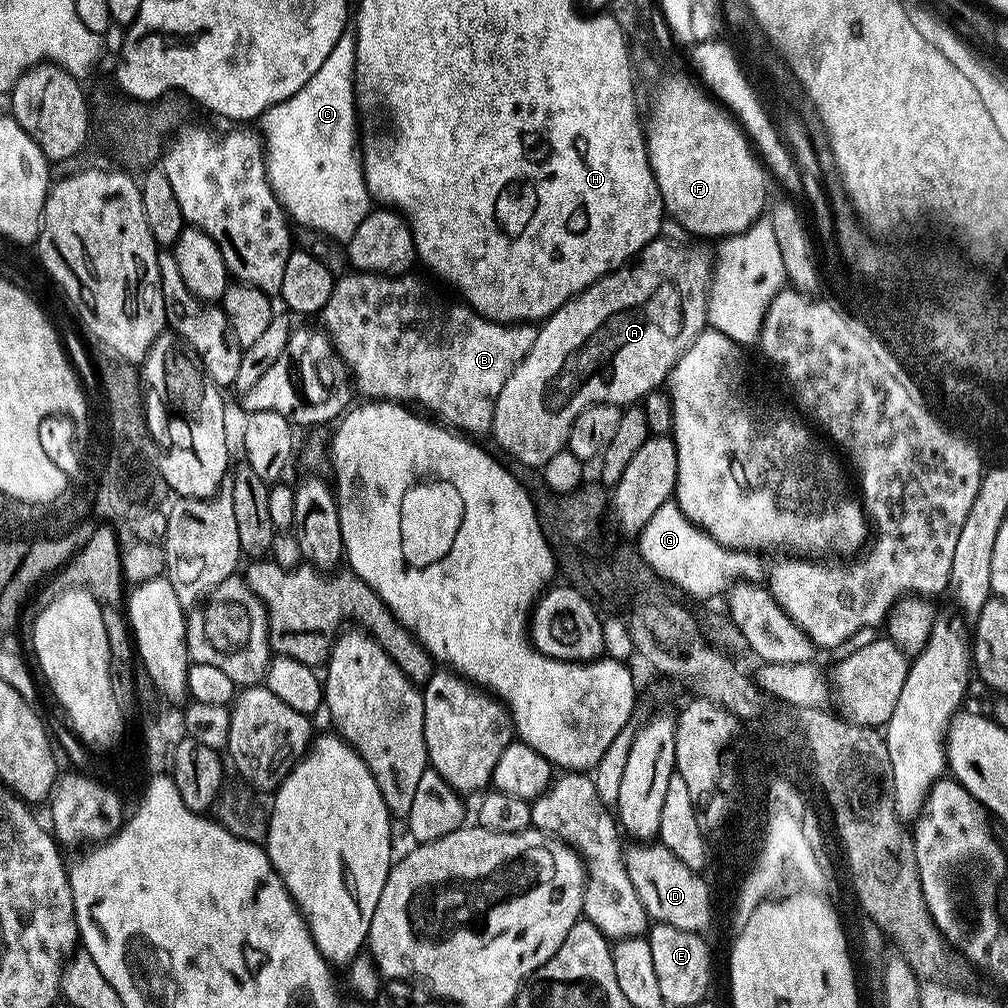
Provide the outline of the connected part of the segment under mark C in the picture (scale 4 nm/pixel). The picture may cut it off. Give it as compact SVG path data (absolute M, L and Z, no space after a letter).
M349 30L338 38L338 46L322 62L322 70L298 94L270 106L258 121L258 131L264 138L268 181L285 213L299 227L313 228L341 242L352 237L370 211L358 140L356 144L355 82L356 34Z

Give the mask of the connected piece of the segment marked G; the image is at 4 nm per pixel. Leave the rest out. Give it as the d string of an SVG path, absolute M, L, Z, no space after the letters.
M675 501L658 508L636 538L636 548L655 577L696 598L710 598L727 591L736 581L761 583L766 564L747 549L726 549L682 514Z

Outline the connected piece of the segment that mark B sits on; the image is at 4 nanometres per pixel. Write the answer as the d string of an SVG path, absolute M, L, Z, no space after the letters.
M349 271L333 283L330 298L318 314L319 323L323 331L332 337L336 355L346 362L359 395L361 392L369 401L391 400L405 406L421 404L437 412L445 425L461 433L487 433L492 427L498 394L502 394L506 378L510 378L522 358L530 354L537 325L488 320L459 299L439 296L434 285L412 275L382 276L378 272Z

